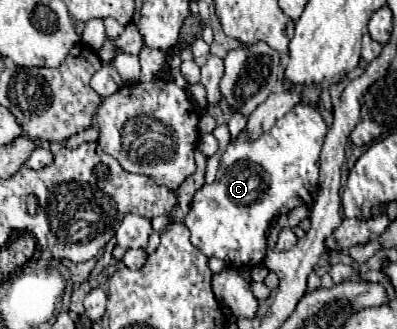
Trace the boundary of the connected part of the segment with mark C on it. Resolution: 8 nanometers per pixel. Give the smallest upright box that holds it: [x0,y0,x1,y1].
[183,104,327,268]

